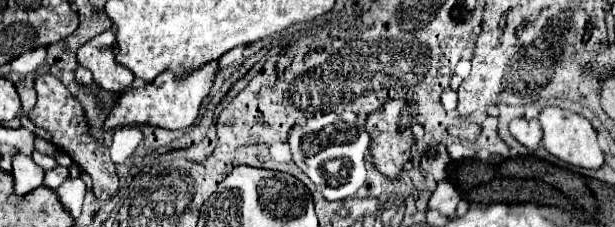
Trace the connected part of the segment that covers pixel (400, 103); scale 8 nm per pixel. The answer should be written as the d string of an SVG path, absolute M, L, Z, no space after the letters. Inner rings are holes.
M388 100L380 108L370 112L366 118L366 128L368 128L368 134L372 136L370 152L374 156L374 164L388 178L396 178L402 172L404 162L408 162L410 158L410 148L414 144L412 126L416 124L416 116L418 116L416 104L406 100Z

